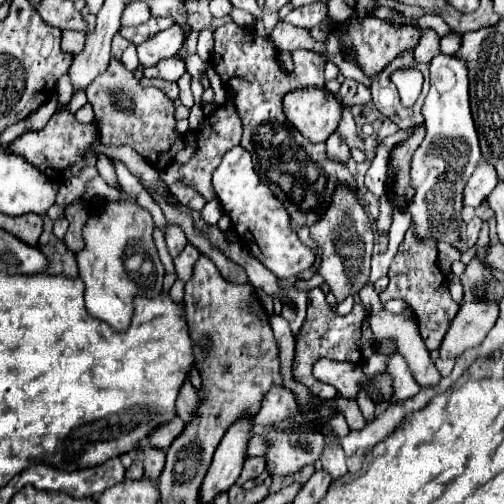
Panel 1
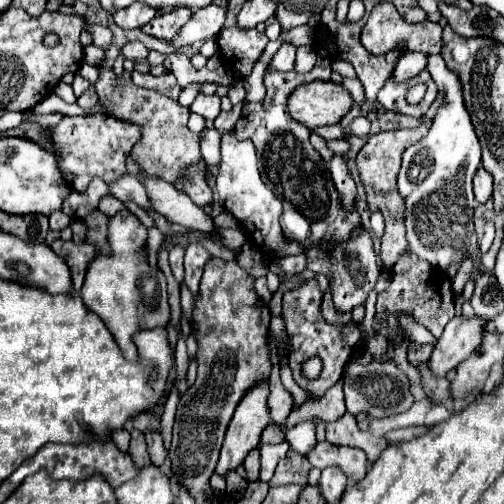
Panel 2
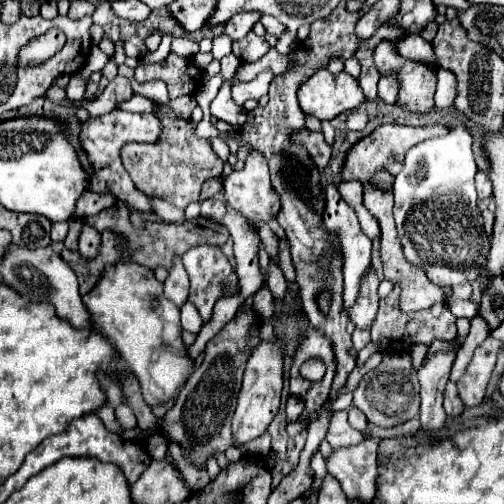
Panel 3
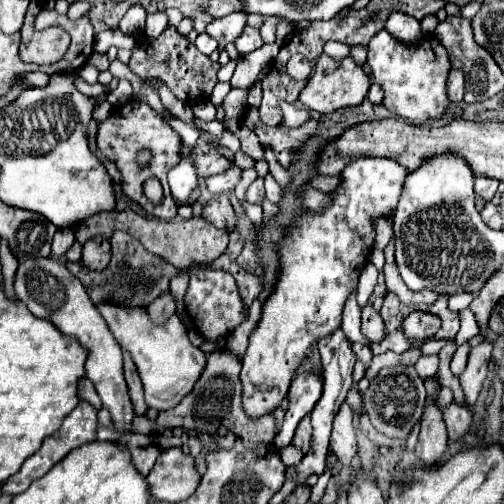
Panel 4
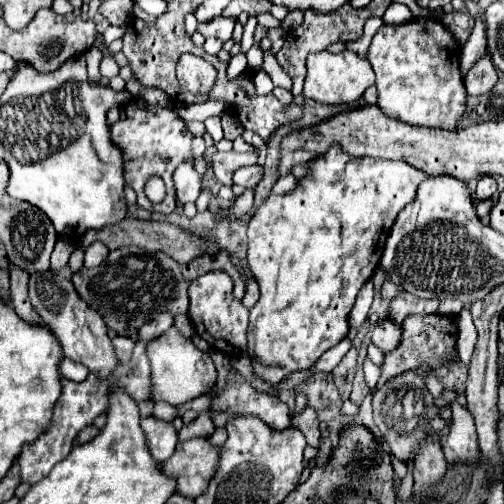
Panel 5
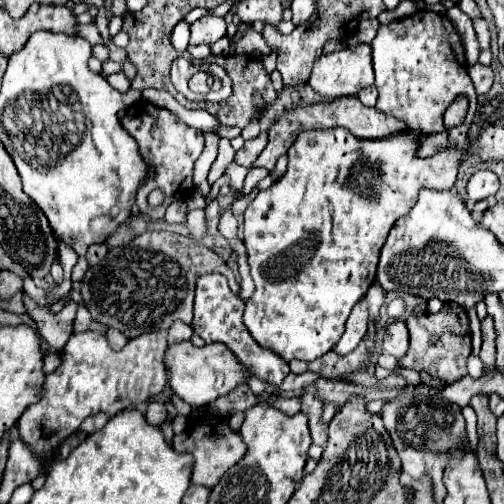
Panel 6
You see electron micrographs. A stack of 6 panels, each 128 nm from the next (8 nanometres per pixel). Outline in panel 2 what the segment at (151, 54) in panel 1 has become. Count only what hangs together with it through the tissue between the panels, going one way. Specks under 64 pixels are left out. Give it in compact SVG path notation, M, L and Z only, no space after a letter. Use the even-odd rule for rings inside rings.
M210 4L208 8L200 8L192 14L192 20L188 20L188 24L184 24L184 32L180 32L180 36L172 38L170 42L174 46L188 46L194 42L206 42L206 40L216 40L218 32L222 30L224 22L226 22L226 14L228 14L228 6L218 6L218 4ZM135 40L126 44L122 48L121 54L123 54L126 59L132 61L143 60L148 56L148 48L146 48L142 42Z

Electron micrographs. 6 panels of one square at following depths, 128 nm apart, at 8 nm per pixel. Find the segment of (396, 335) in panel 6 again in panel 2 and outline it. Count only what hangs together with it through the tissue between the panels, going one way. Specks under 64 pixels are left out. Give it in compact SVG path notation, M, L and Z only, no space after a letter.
M364 230L358 238L350 238L348 242L336 246L336 252L332 252L332 256L336 256L336 268L332 268L334 270L332 276L336 276L336 280L332 282L336 310L352 312L356 306L366 304L368 294L374 290L374 284L380 278L380 268L376 264L376 254L372 248L370 234Z

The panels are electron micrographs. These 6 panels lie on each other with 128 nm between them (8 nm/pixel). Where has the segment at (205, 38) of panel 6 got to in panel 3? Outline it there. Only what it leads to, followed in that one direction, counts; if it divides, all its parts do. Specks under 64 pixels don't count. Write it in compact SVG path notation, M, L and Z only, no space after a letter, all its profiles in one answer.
M244 12L244 14L236 14L232 16L226 24L224 24L224 34L230 36L232 40L242 40L252 26L260 20L258 12Z

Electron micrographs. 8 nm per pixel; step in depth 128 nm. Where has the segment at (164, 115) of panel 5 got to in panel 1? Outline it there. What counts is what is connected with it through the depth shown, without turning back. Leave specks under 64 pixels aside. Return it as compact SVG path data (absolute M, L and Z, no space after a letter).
M68 108L56 112L50 122L38 132L26 132L16 138L10 146L12 152L24 154L28 162L36 164L44 174L48 172L64 172L70 170L72 174L80 174L86 166L96 166L98 152L92 148L98 142L98 126L96 124L82 124L70 114Z

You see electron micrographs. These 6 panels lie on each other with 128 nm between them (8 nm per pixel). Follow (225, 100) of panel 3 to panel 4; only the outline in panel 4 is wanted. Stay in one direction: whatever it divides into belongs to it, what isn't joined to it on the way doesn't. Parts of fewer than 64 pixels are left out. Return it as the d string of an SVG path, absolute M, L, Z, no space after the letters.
M264 44L262 48L242 56L238 60L238 66L234 70L234 76L232 76L232 86L252 86L256 80L258 80L258 74L264 66L272 64L272 60L276 58L280 46L278 44Z

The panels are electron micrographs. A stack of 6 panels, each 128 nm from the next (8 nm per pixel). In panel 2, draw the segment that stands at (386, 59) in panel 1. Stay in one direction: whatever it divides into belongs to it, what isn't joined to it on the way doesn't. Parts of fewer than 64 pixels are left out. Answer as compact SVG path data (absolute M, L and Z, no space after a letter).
M380 2L372 10L366 26L362 28L362 46L370 54L386 54L392 48L411 52L424 52L424 54L440 54L442 48L442 26L438 22L420 22L420 24L407 23L398 13L394 4Z

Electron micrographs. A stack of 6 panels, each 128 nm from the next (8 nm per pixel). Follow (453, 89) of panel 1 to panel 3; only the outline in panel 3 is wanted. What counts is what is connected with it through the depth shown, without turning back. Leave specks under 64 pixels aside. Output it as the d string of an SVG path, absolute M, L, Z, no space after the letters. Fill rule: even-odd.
M400 34L400 38L396 40L396 48L402 56L408 56L408 60L432 60L432 64L438 64L430 42L426 42L420 34ZM452 126L450 134L424 140L406 152L404 166L394 180L394 218L404 256L410 264L424 268L438 286L474 282L490 252L490 238L484 232L476 208L472 136L466 126Z

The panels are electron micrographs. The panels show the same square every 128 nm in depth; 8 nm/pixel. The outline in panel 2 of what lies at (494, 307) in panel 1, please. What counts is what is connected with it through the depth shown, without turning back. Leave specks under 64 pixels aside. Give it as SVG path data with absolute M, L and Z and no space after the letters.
M454 316L446 324L438 344L432 350L432 358L428 360L428 370L440 378L444 378L450 370L454 370L480 346L484 324L486 320L480 320L478 316L474 318Z

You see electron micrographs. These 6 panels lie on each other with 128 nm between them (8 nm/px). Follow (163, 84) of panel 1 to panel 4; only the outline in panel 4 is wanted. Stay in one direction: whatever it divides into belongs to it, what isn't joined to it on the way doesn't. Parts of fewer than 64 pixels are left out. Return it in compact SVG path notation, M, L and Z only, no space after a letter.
M168 26L158 38L144 38L138 36L138 44L132 48L132 56L130 56L130 70L146 80L146 78L160 78L162 82L168 84L168 88L172 90L172 94L182 100L188 102L190 96L202 96L208 98L214 90L214 86L218 84L218 70L220 70L220 62L210 62L208 56L204 56L196 44L188 42L188 38L184 34L180 34L174 26Z

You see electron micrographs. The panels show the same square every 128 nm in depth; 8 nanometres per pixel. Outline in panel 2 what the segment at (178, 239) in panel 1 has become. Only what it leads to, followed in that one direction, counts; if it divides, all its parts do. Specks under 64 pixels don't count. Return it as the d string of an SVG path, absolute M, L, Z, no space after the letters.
M172 248L170 250L170 268L178 284L184 282L184 268L182 268L182 258L184 258L184 248Z

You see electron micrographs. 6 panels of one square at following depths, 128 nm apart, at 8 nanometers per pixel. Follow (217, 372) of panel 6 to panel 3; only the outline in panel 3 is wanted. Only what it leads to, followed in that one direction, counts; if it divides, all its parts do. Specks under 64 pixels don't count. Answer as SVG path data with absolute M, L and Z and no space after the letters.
M116 264L106 272L104 280L96 284L96 288L82 300L90 310L94 324L104 332L104 336L108 336L112 344L116 344L118 354L128 362L128 368L138 378L146 404L160 406L168 400L174 400L194 370L194 358L188 356L188 346L182 342L180 308L164 298L162 282L154 278L154 272L140 264Z

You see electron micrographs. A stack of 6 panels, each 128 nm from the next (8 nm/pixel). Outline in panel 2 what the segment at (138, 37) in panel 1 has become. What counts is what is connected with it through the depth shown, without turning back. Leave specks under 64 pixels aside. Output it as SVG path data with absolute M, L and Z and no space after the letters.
M180 6L170 12L160 12L152 22L148 22L142 30L154 38L174 38L180 34L182 26L192 18L192 8Z

